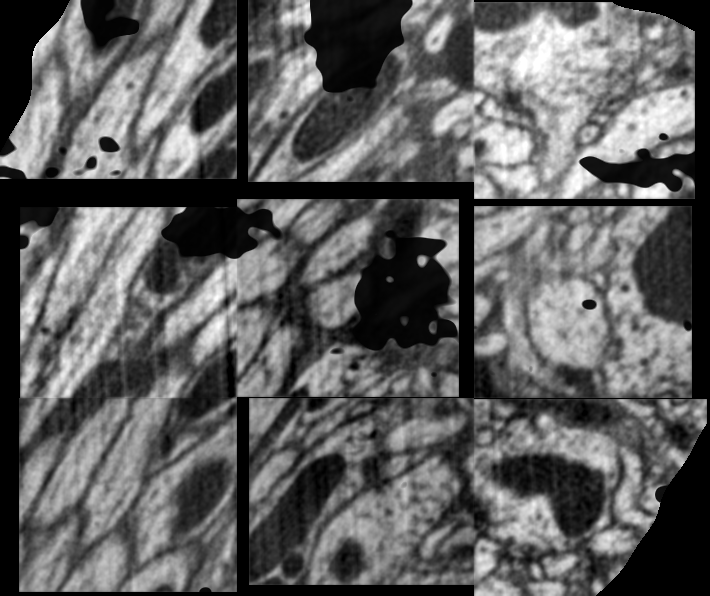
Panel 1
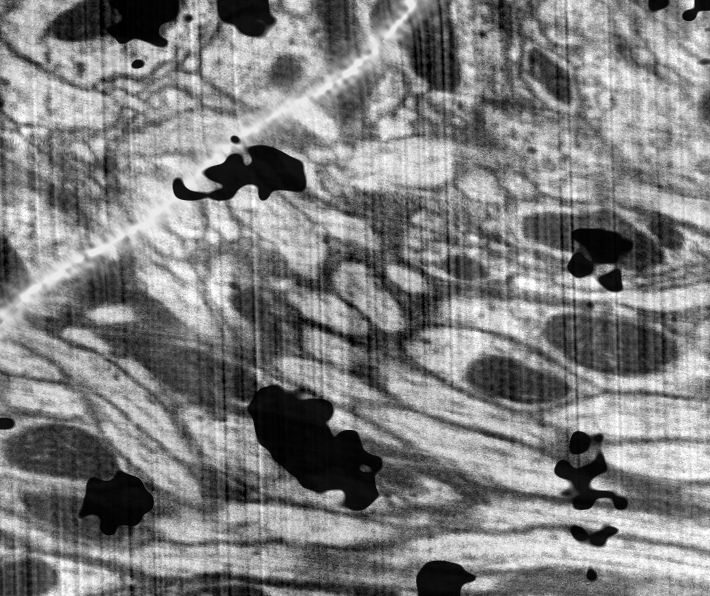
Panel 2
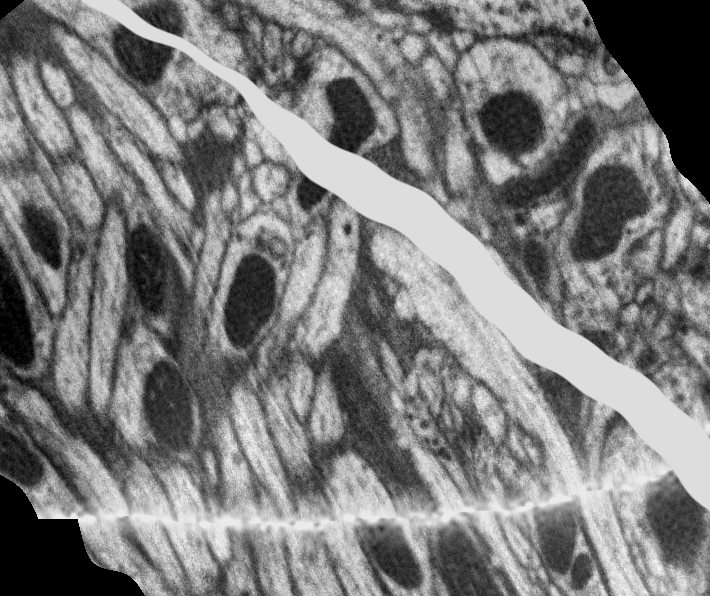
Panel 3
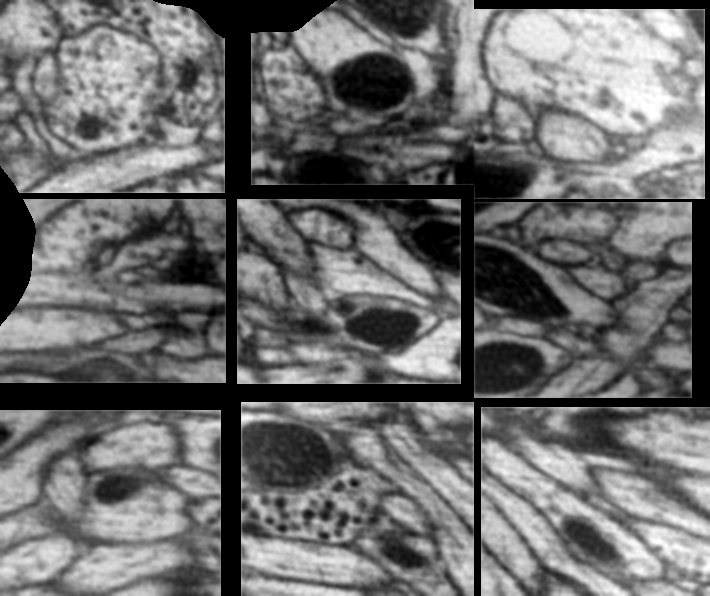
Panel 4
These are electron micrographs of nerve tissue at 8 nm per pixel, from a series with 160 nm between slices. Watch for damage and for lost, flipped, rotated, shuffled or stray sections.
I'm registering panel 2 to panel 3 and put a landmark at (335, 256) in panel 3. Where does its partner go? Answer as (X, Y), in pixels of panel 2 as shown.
(280, 222)

